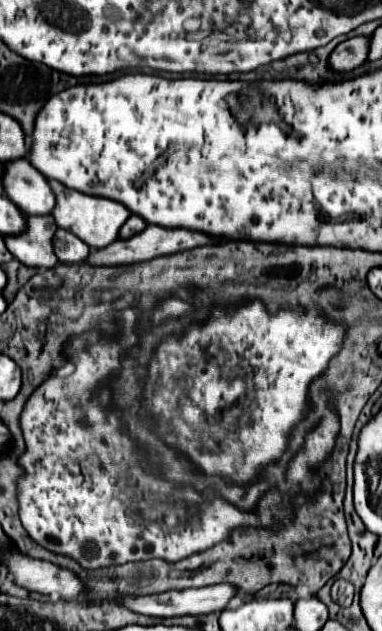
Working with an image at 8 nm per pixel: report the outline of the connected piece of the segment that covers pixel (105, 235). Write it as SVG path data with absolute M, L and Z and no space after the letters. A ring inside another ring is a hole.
M47 180L53 194L55 194L55 210L51 212L51 216L55 218L55 224L63 230L73 232L75 236L79 236L85 244L89 244L91 248L105 248L111 242L117 240L119 228L125 224L125 220L131 216L131 212L109 198L99 198L99 196L87 196L81 194L77 190L69 190L67 186L63 186L57 180Z

